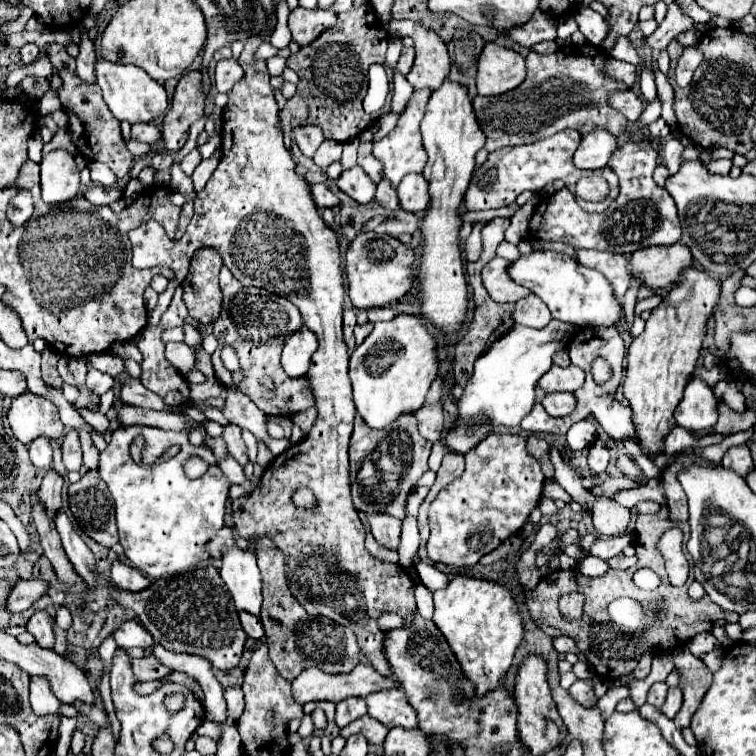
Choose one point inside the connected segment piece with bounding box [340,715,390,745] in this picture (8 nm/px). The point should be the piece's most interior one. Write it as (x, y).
(374, 731)

